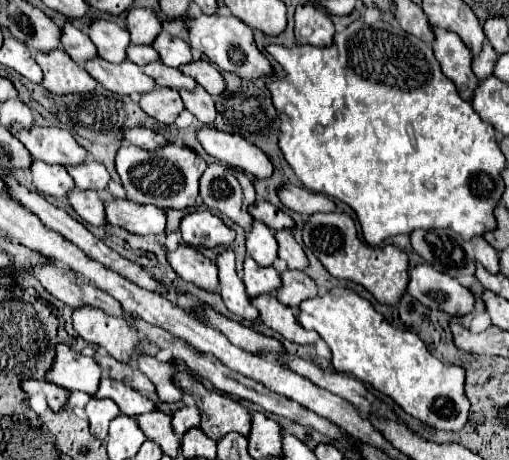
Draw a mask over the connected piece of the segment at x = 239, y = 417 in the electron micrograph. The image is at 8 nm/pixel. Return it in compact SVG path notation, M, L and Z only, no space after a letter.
M179 372L175 376L175 384L185 392L191 394L203 414L201 430L213 438L219 440L229 432L239 432L243 436L249 436L251 432L251 412L235 402L227 394L213 392L205 388L193 374Z

